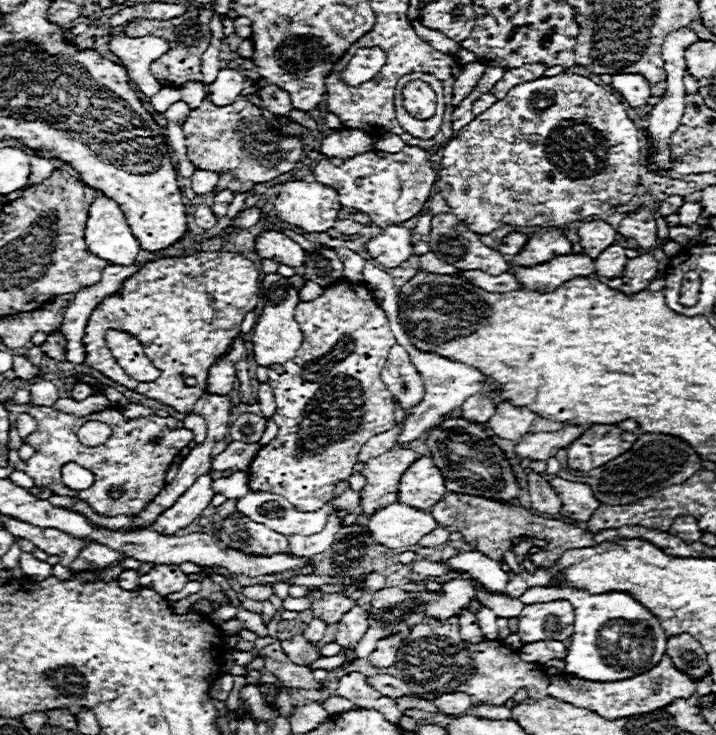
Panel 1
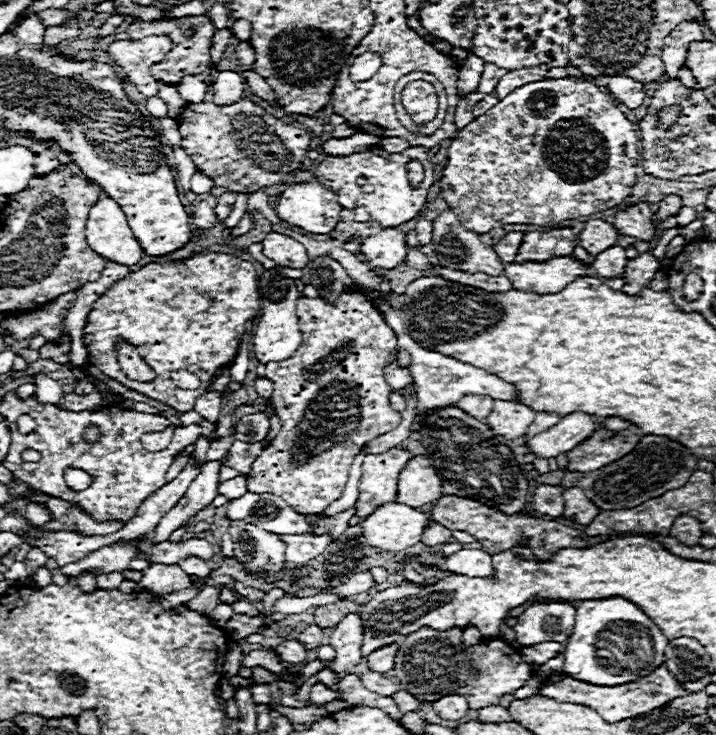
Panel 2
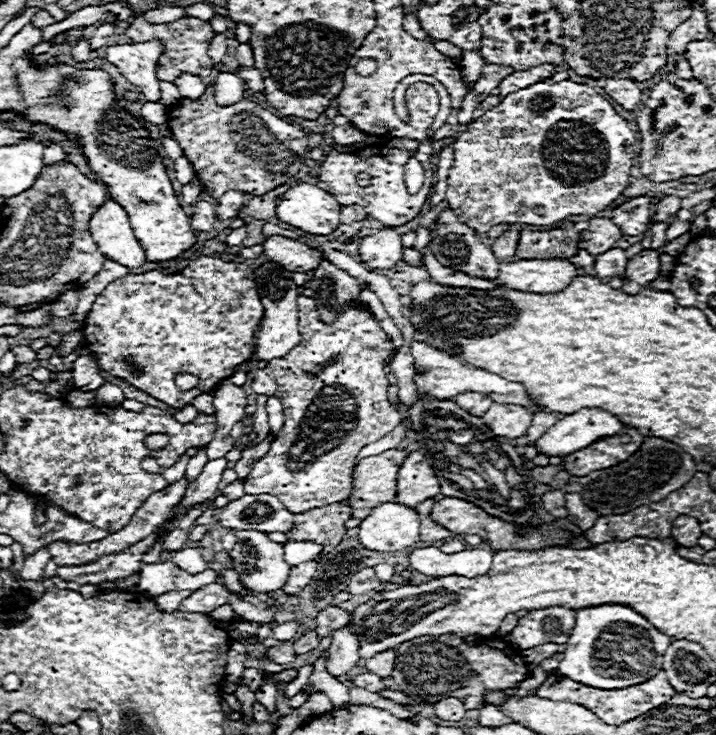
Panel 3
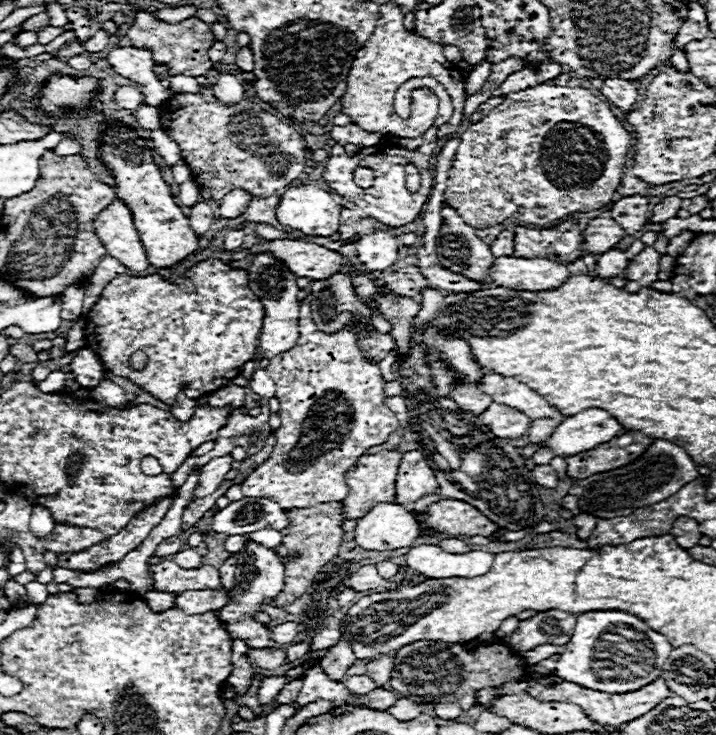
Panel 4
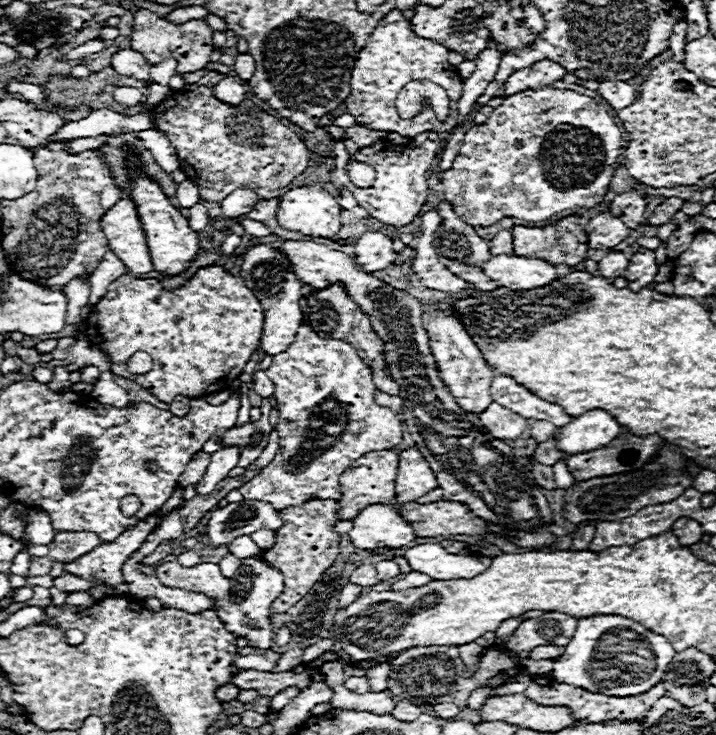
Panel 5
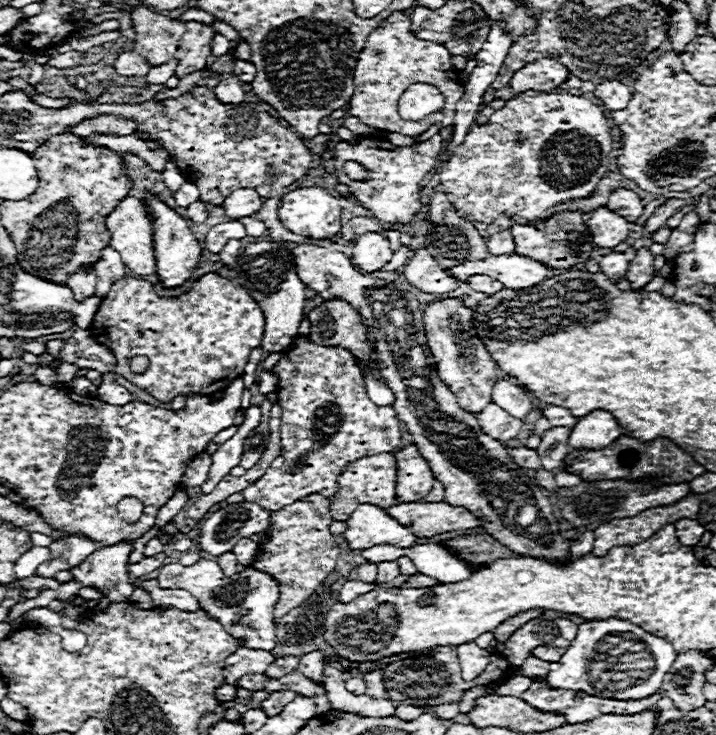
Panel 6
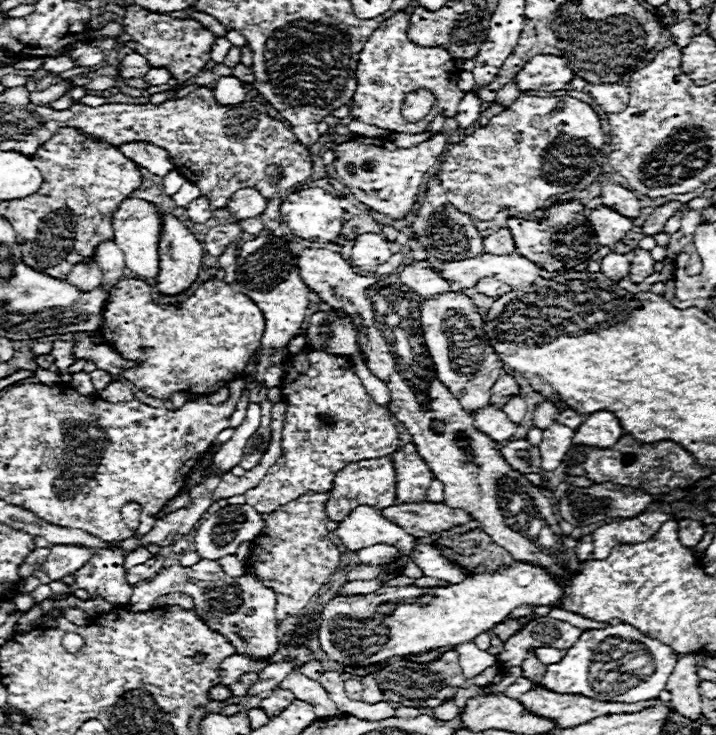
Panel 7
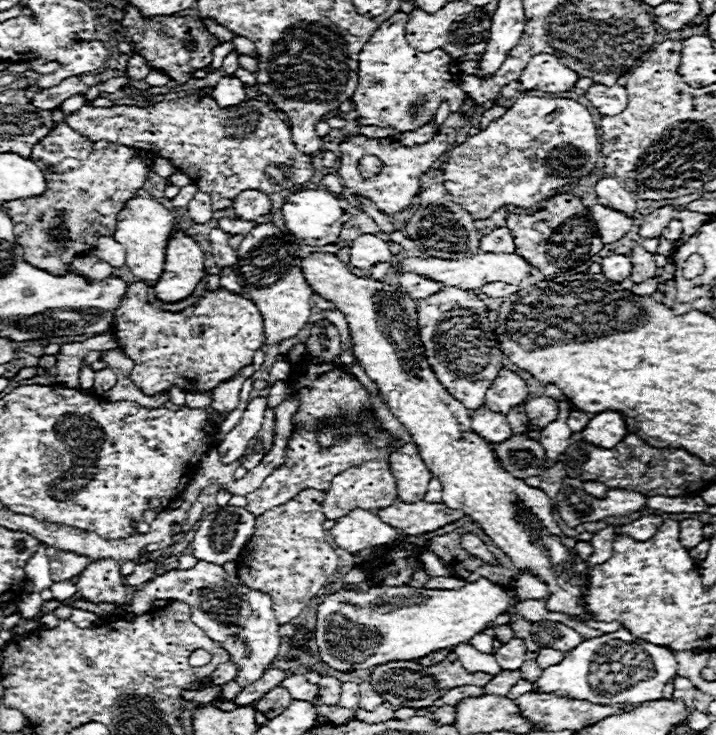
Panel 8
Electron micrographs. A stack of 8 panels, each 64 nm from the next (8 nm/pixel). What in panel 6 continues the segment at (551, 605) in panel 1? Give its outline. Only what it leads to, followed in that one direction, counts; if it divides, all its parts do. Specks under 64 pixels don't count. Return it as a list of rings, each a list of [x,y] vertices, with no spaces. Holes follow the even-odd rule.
[[[540,616],[526,622],[518,628],[504,644],[502,656],[508,660],[510,666],[520,666],[538,644],[552,644],[554,648],[568,648],[578,634],[578,626],[566,618],[552,618]]]

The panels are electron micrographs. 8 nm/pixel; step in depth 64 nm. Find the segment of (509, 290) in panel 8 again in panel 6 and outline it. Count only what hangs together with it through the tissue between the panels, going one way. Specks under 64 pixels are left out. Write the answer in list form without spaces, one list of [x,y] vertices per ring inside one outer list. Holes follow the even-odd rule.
[[[474,276],[474,280],[470,280],[470,288],[474,288],[476,292],[493,295],[504,288],[504,284],[489,276]]]

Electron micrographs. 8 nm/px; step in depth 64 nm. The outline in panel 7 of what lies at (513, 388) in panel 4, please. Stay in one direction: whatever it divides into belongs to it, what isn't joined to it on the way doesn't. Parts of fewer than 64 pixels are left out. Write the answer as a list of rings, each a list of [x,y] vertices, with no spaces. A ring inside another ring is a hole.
[[[516,396],[516,398],[512,398],[512,400],[504,406],[504,412],[506,412],[506,416],[508,416],[512,422],[520,424],[524,418],[524,414],[526,414],[526,402],[522,400],[522,396]],[[566,410],[566,412],[562,412],[560,416],[558,416],[558,420],[556,422],[560,422],[560,424],[564,424],[564,426],[568,426],[568,428],[572,428],[572,430],[576,430],[576,428],[580,428],[580,424],[586,420],[586,416],[580,416],[578,412],[574,412],[574,410]]]

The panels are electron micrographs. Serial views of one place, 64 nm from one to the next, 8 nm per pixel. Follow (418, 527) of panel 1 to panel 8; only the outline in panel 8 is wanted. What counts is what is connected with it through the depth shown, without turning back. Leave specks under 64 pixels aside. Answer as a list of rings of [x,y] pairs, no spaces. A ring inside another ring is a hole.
[[[356,508],[336,520],[334,528],[330,528],[330,536],[338,548],[350,554],[358,554],[364,548],[388,544],[388,540],[398,540],[400,532],[390,524],[384,524],[370,510]]]

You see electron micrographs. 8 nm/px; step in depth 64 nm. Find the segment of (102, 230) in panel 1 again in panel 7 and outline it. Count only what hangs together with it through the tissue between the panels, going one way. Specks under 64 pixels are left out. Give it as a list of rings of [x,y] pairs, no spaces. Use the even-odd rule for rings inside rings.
[[[128,198],[114,212],[114,242],[122,248],[126,256],[126,268],[142,278],[156,278],[160,272],[160,234],[162,234],[162,214],[154,202],[142,198]]]

